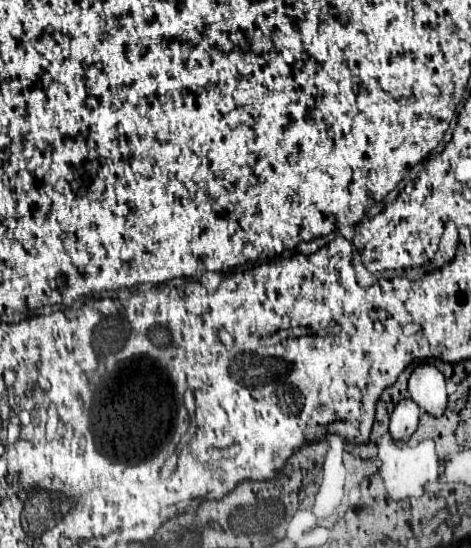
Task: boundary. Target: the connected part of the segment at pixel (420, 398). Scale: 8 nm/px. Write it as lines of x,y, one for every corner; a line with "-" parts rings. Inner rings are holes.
421,364
413,370
409,378
409,394
411,400
423,408
427,414
439,418
445,412
447,406
447,392
445,392
445,378
443,374
431,366

